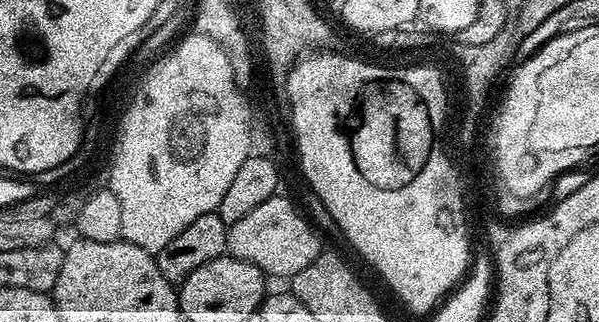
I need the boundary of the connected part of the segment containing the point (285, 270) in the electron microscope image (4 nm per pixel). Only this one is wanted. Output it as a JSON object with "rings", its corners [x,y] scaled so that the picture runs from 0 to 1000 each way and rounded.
{"rings":[[[471,612],[441,621],[441,634],[421,646],[414,671],[401,671],[401,683],[382,693],[377,773],[382,798],[421,820],[446,857],[459,851],[461,860],[477,870],[519,826],[531,801],[534,767],[523,708],[511,693],[509,671],[481,618]]]}

